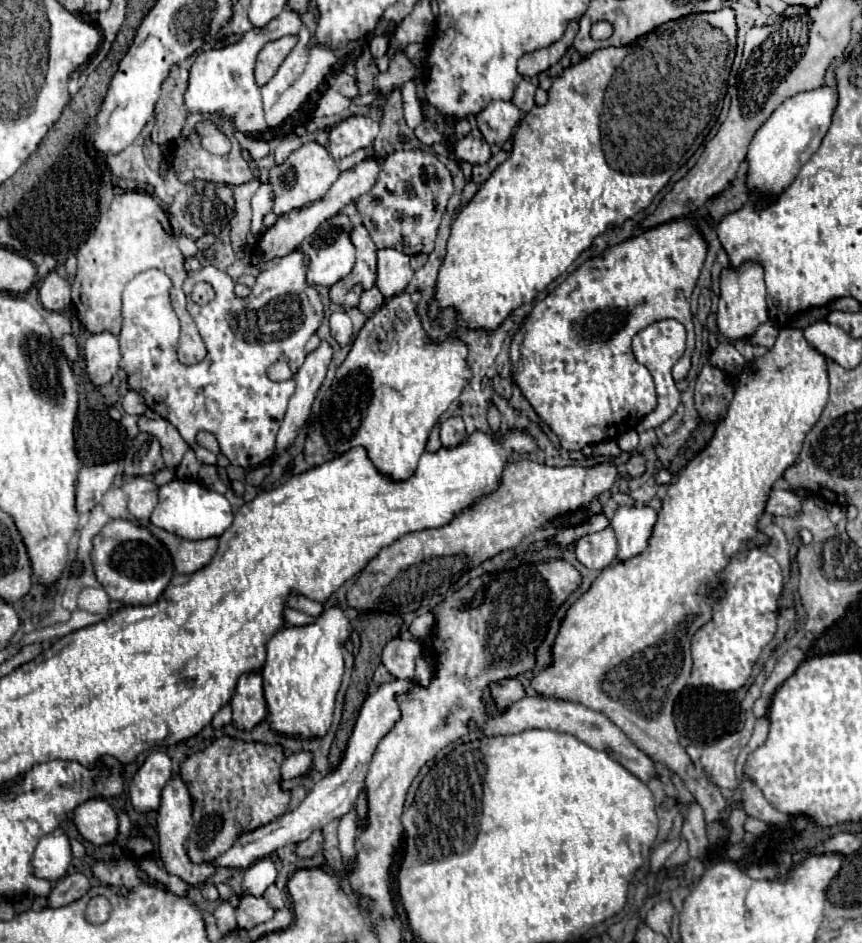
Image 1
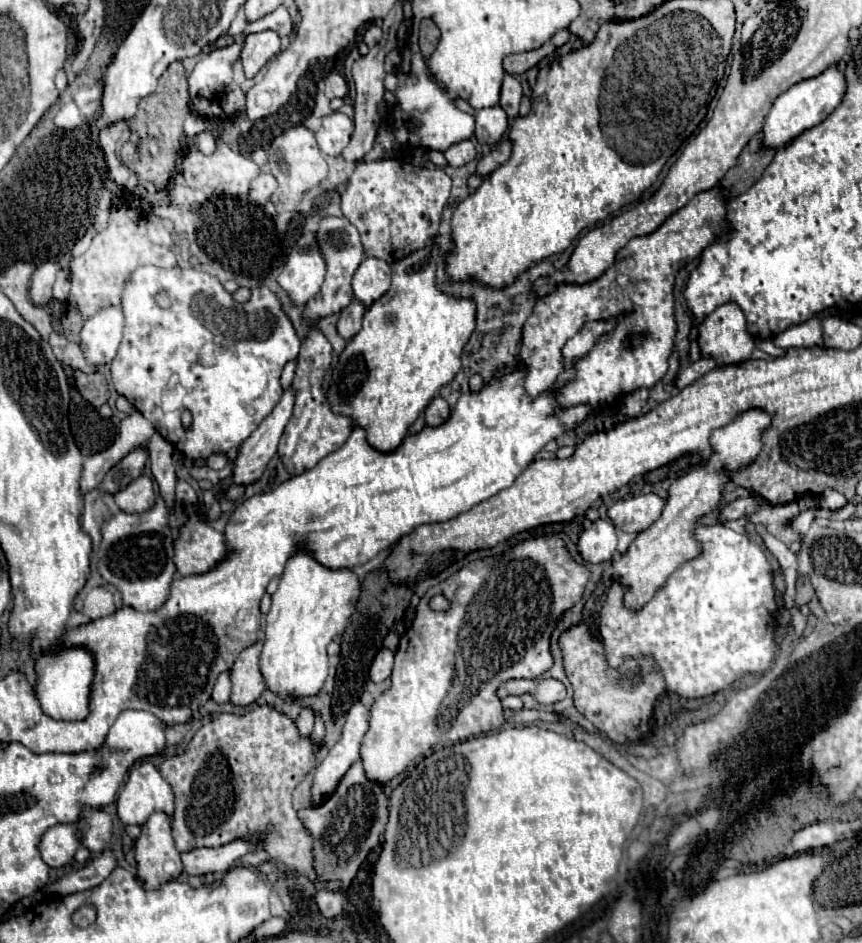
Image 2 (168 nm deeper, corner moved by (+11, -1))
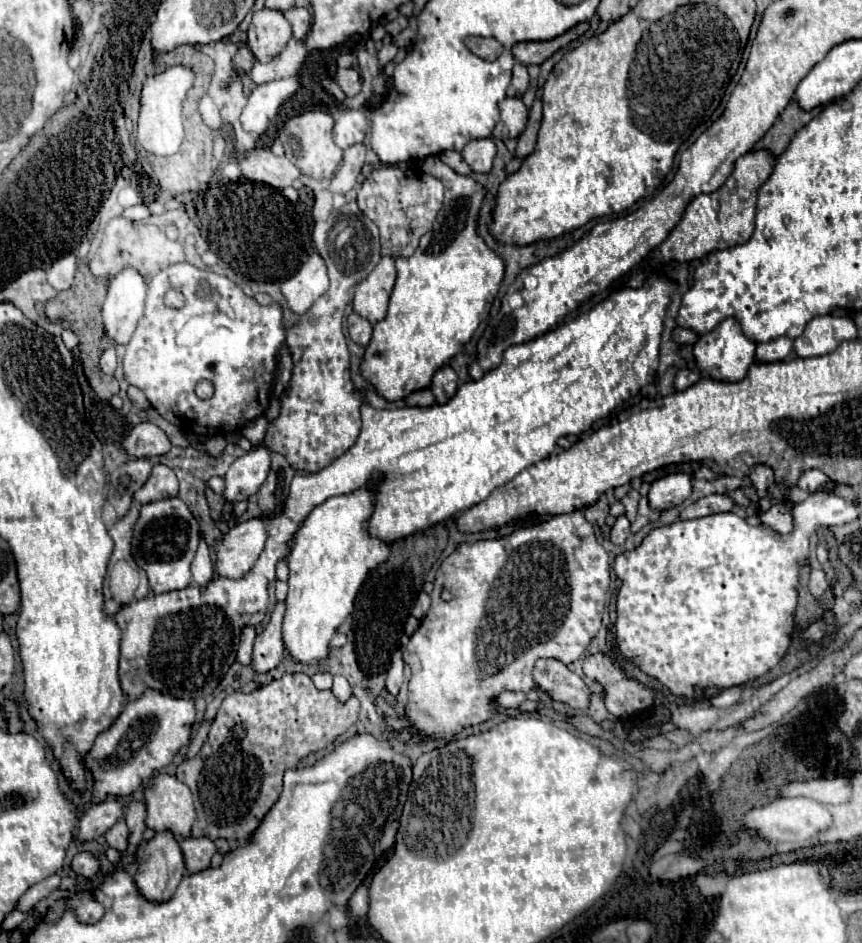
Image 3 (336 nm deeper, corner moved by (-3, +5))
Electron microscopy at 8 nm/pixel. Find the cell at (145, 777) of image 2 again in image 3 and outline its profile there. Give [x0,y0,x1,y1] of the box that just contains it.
[143,775,195,837]

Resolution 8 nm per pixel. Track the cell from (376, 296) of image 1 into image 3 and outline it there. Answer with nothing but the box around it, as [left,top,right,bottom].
[347,313,373,347]

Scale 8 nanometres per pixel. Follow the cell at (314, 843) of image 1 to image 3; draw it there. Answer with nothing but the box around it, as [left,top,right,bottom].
[177,673,357,841]

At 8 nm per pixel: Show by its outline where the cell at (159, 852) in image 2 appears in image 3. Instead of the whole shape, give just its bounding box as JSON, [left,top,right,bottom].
[135,831,185,901]

